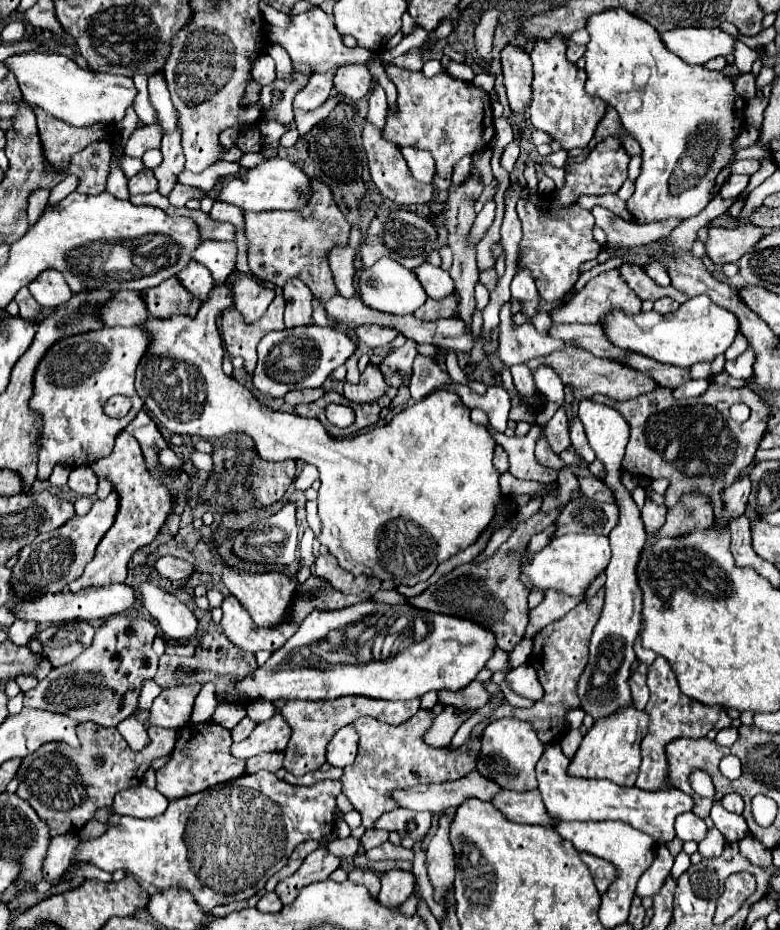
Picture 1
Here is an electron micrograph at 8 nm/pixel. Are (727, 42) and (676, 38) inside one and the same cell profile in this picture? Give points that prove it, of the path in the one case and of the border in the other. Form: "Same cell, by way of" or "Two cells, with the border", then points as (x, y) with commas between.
Same cell, by way of (701, 48)

